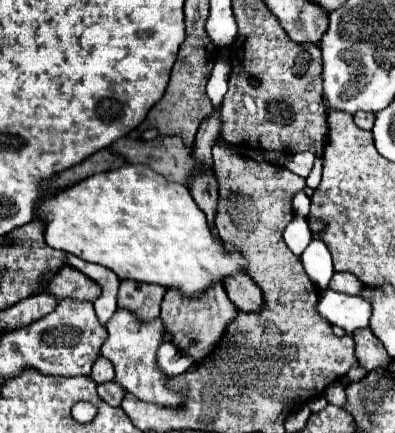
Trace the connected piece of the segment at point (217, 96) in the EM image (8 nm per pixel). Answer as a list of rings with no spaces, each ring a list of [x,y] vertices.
[[[218,59],[216,65],[214,65],[214,71],[212,71],[210,79],[208,79],[208,87],[206,87],[206,93],[208,93],[214,107],[220,105],[222,97],[226,95],[228,75],[230,75],[230,63],[224,61],[224,59]]]

